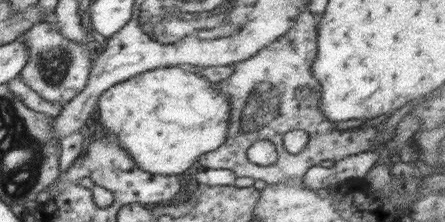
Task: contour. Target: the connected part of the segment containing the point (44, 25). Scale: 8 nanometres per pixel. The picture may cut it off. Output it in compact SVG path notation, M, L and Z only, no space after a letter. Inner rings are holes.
M46 21L32 26L24 33L23 39L29 50L29 59L20 78L30 89L45 101L64 105L84 90L93 66L87 45L68 40Z

